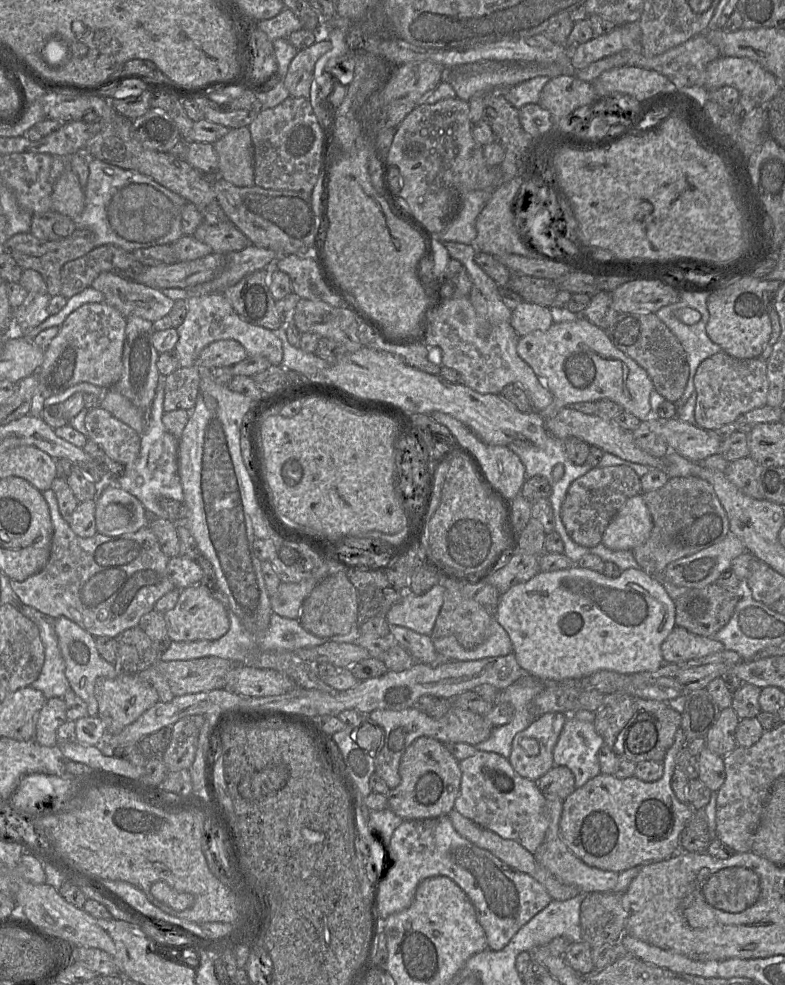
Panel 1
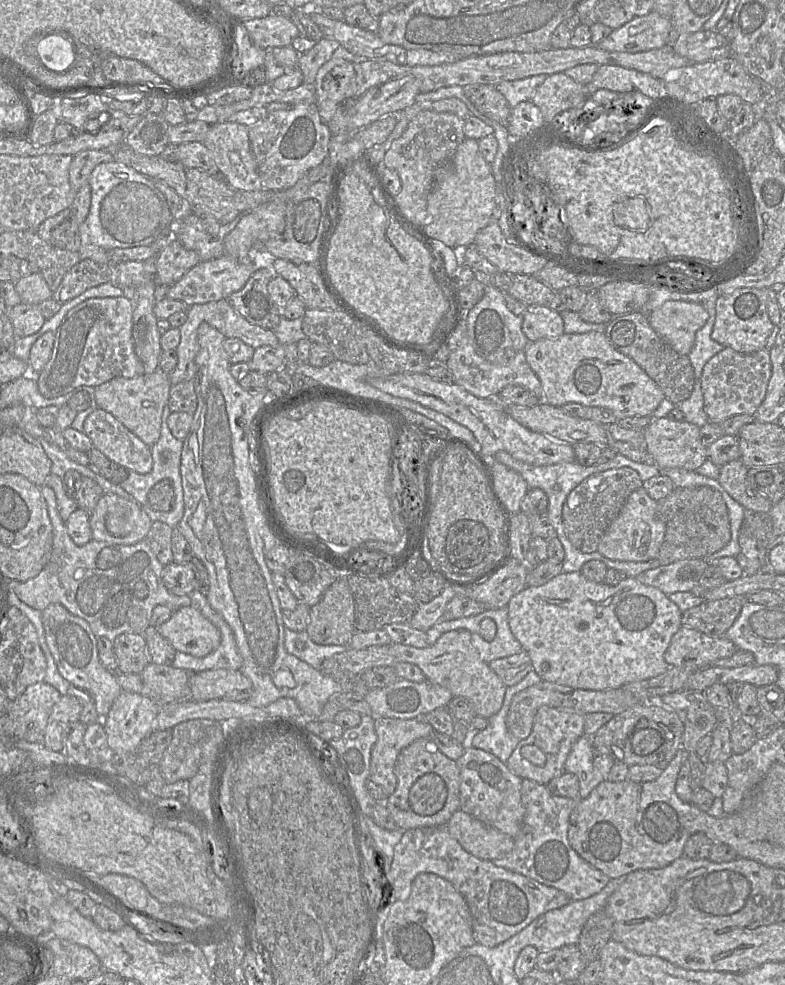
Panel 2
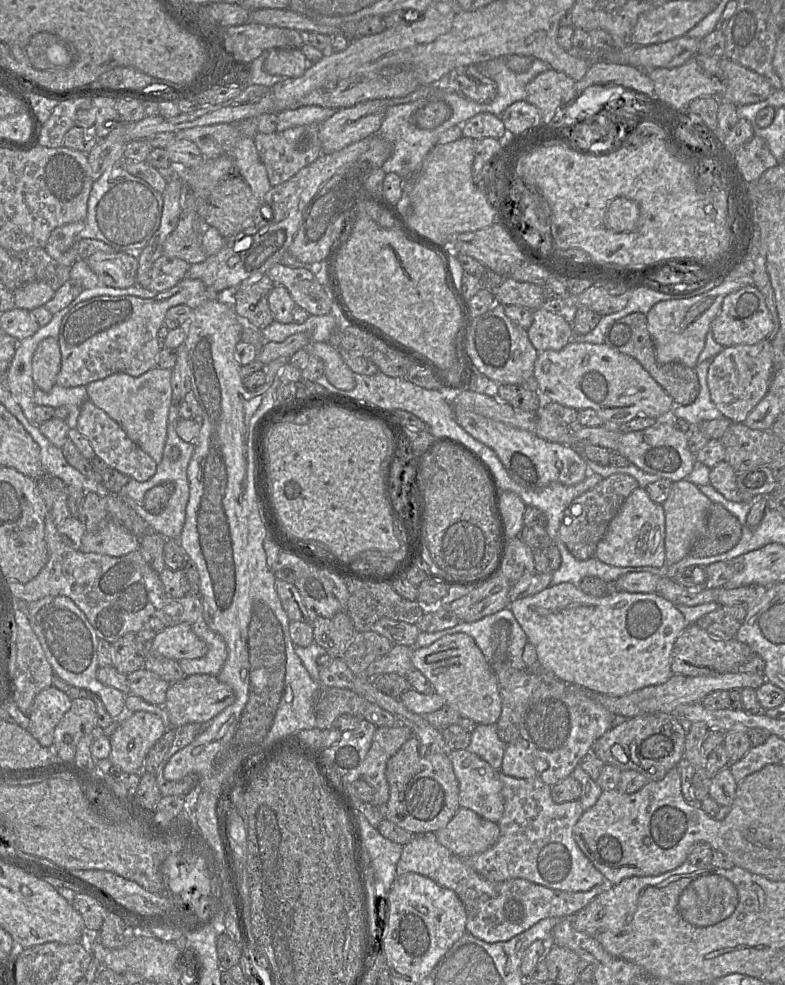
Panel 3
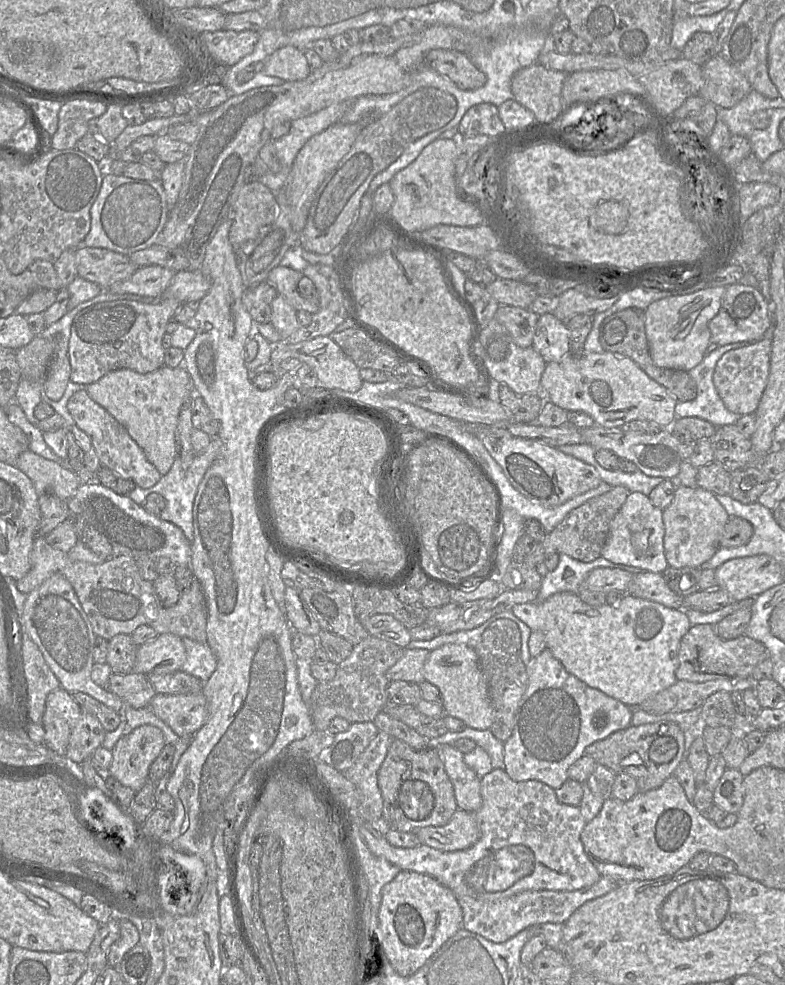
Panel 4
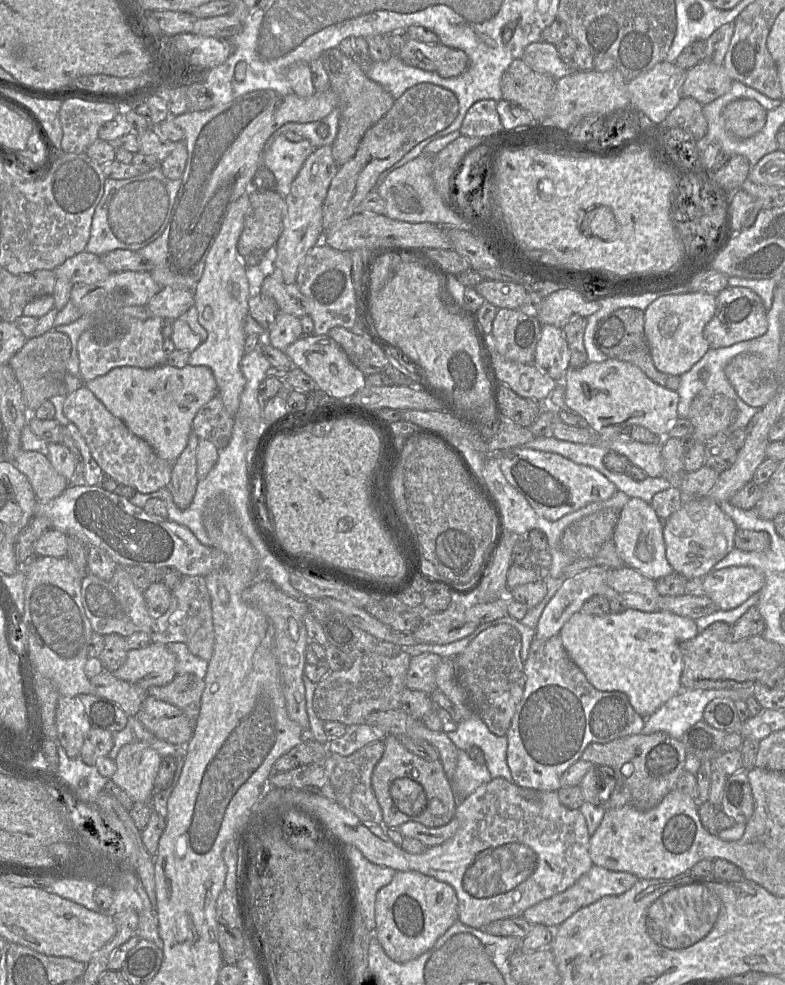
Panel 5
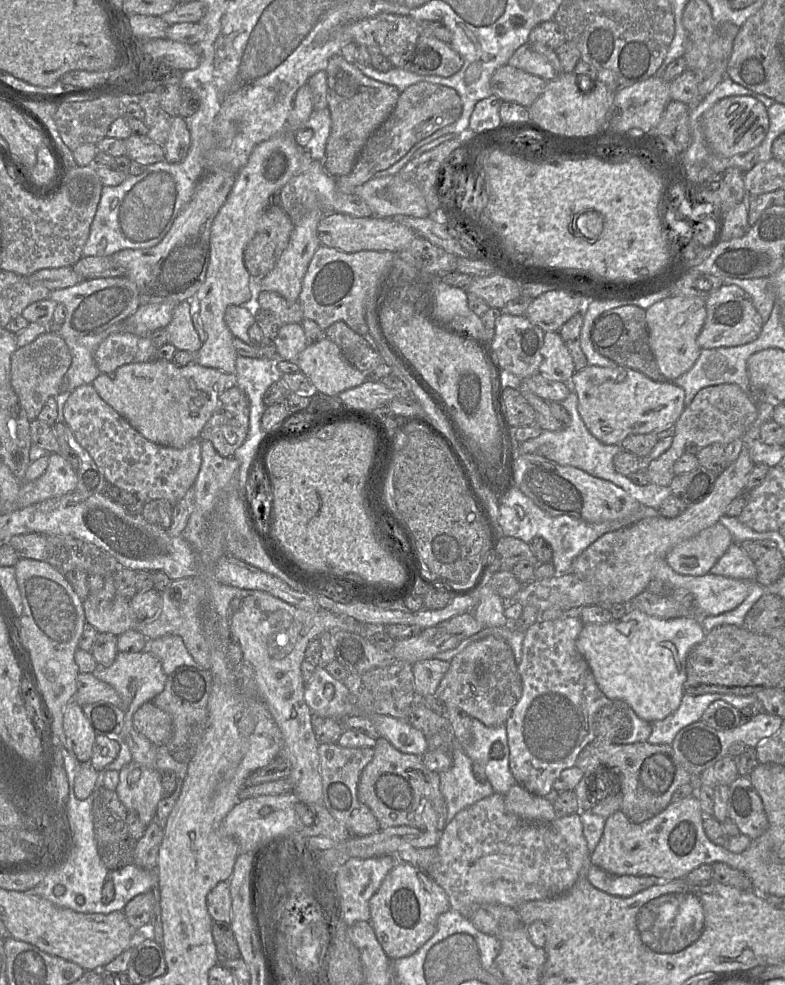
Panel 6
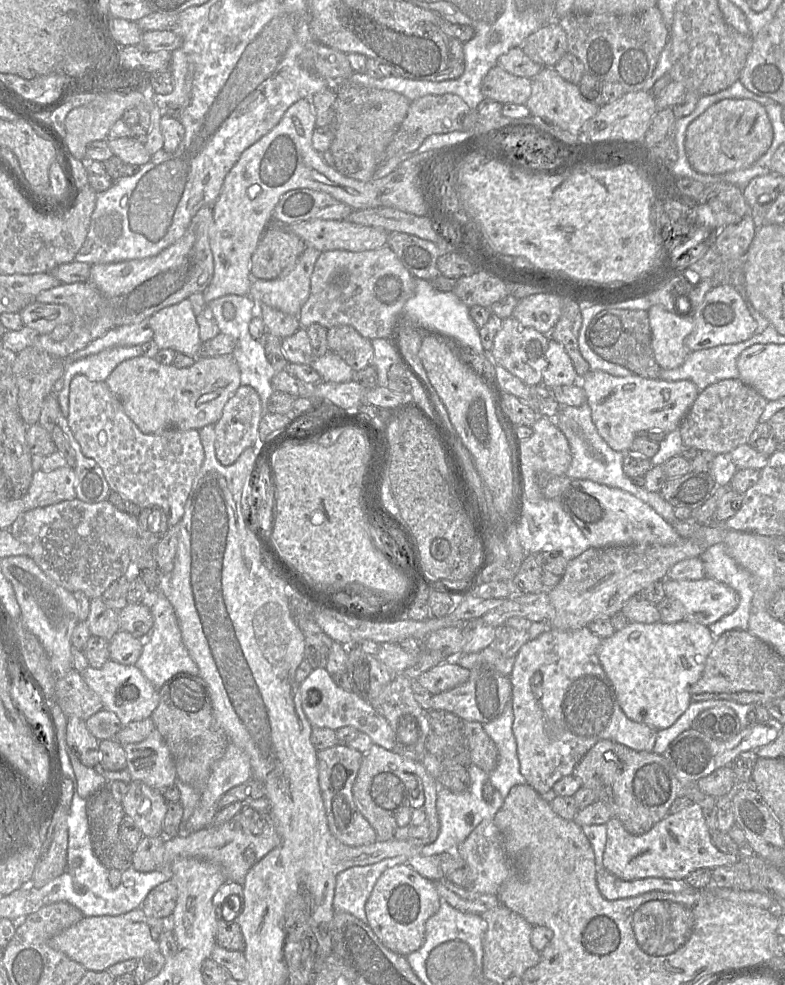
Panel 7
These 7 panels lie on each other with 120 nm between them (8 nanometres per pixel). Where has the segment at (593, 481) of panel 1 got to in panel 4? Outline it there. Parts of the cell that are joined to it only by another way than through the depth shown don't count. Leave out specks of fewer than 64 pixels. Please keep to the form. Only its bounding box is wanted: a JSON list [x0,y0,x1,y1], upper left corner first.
[524,486,630,568]

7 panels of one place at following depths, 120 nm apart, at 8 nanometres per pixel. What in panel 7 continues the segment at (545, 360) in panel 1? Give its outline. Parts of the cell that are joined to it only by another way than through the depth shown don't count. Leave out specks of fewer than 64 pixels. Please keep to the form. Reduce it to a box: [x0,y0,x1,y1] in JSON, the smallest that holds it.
[573,370,699,453]

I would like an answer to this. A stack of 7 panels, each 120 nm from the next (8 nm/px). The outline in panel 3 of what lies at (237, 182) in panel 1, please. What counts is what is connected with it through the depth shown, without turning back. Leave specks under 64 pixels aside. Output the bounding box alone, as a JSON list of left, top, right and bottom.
[176,123,271,198]

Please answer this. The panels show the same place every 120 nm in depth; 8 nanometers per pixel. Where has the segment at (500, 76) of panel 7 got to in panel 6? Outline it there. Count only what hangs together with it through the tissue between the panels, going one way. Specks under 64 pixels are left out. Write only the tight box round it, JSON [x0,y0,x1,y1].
[490,64,546,107]

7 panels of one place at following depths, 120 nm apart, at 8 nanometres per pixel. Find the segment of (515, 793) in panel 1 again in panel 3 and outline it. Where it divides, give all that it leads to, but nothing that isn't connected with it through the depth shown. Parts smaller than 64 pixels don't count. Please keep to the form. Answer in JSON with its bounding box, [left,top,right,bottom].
[448,749,504,823]

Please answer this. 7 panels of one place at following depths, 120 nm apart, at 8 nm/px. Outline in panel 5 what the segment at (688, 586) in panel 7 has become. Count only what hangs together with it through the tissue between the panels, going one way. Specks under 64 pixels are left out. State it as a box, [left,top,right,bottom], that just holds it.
[612,498,764,610]

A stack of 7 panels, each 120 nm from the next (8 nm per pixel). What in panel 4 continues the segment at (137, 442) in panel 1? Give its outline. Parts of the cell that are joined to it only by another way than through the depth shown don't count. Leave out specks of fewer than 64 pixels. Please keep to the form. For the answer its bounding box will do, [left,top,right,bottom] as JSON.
[67,390,162,489]

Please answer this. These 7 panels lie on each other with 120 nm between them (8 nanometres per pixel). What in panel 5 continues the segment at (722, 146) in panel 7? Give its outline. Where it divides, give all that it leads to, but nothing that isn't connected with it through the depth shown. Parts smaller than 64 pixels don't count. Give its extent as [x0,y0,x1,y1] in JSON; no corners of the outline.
[724,99,767,139]

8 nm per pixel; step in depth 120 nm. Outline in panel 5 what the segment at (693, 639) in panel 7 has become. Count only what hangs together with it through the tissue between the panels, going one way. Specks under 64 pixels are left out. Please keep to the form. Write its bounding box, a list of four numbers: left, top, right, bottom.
[559,609,698,718]

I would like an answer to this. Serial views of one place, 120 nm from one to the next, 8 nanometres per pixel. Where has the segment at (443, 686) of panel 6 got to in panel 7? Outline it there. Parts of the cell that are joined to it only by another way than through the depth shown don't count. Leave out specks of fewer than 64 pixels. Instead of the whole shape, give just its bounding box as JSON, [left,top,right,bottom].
[430,664,511,724]

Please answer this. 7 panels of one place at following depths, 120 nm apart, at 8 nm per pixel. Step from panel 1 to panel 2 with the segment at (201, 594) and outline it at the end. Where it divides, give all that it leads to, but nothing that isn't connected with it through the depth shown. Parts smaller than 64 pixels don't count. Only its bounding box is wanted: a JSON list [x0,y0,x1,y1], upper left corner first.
[157,605,221,657]

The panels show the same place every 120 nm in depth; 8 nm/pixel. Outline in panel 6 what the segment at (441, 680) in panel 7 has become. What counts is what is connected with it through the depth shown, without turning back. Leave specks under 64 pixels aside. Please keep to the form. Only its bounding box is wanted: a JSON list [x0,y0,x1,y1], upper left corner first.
[412,658,450,697]

